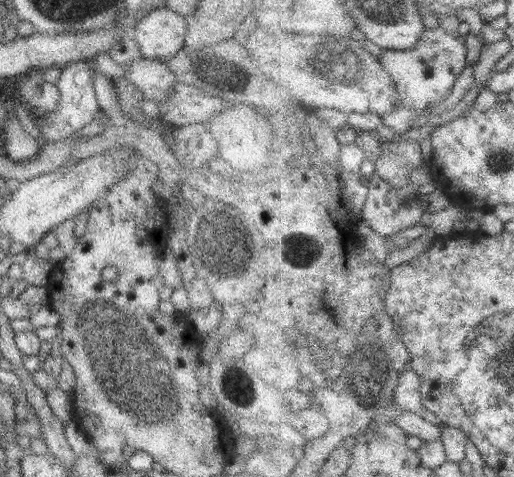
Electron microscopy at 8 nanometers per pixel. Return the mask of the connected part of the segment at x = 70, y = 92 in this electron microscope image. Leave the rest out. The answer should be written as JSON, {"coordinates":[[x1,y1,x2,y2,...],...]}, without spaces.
{"coordinates":[[90,60,70,62,60,69,60,77,56,81,56,89,60,93,60,101,56,105,56,111,46,117,41,117,37,123,40,133,46,142,60,141,69,136,76,135,86,124,94,121,94,115,98,113,99,107,93,89,93,68]]}

